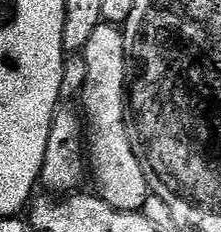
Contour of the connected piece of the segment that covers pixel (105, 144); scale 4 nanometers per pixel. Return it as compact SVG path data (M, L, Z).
M114 24L98 26L88 40L84 57L88 64L88 80L84 80L80 95L80 110L84 115L88 143L88 170L92 175L92 182L94 178L98 185L97 197L117 210L141 211L151 193L144 168L140 168L140 160L136 160L136 152L132 152L132 144L126 135L128 79L122 30Z

